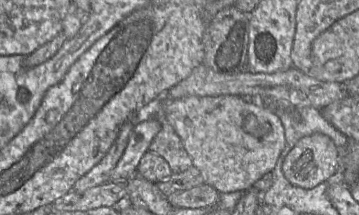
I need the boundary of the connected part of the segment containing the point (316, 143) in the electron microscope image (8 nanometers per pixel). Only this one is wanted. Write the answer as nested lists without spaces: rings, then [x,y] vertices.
[[[322,133],[301,138],[289,151],[282,164],[285,178],[293,185],[311,189],[334,179],[338,170],[338,148]]]

